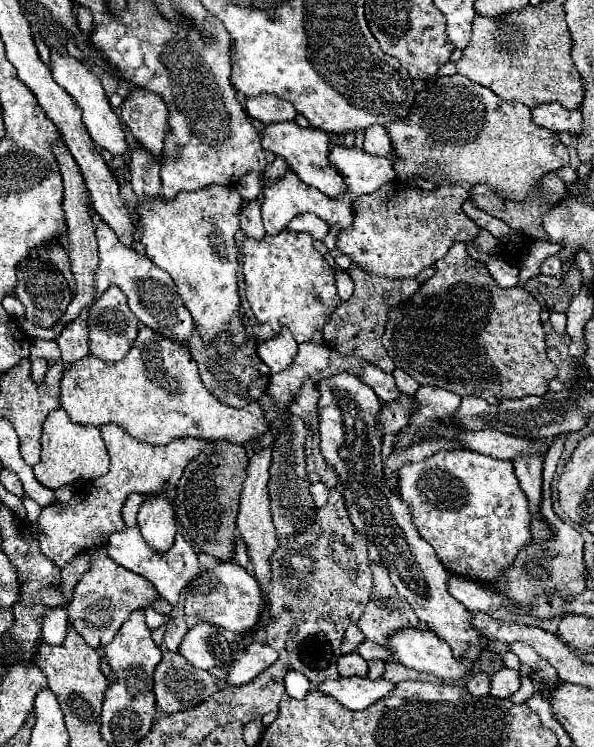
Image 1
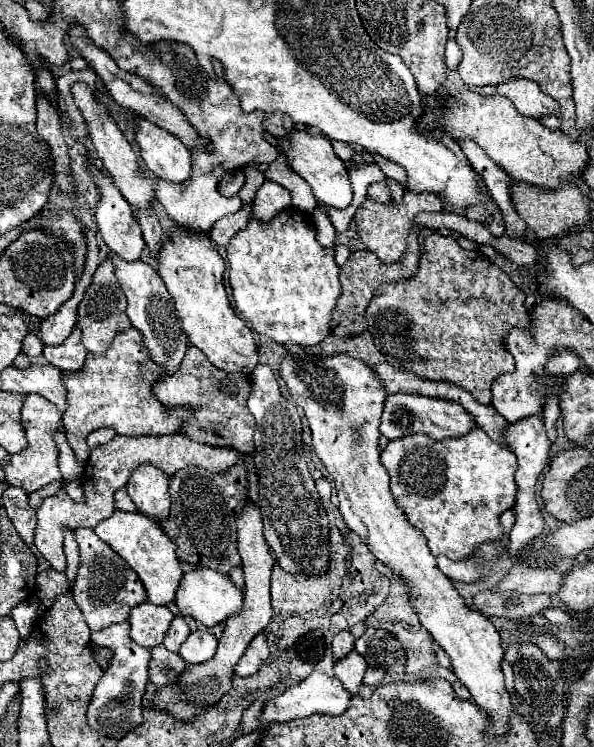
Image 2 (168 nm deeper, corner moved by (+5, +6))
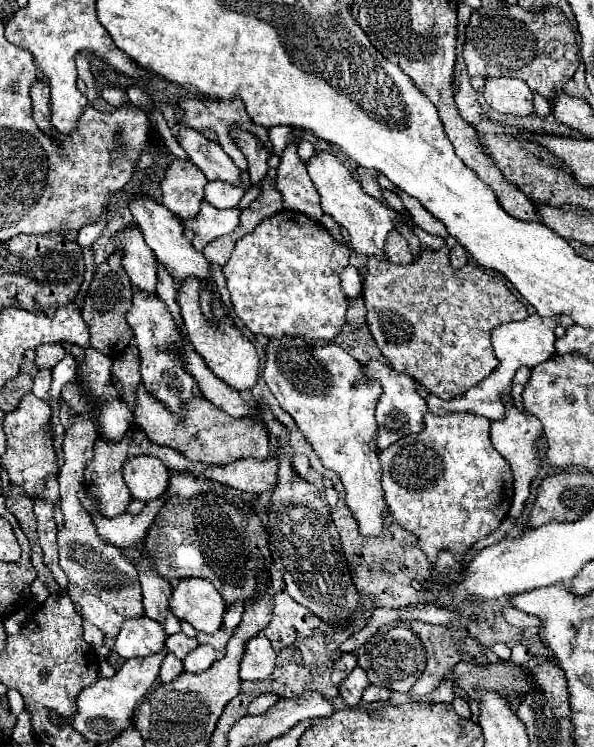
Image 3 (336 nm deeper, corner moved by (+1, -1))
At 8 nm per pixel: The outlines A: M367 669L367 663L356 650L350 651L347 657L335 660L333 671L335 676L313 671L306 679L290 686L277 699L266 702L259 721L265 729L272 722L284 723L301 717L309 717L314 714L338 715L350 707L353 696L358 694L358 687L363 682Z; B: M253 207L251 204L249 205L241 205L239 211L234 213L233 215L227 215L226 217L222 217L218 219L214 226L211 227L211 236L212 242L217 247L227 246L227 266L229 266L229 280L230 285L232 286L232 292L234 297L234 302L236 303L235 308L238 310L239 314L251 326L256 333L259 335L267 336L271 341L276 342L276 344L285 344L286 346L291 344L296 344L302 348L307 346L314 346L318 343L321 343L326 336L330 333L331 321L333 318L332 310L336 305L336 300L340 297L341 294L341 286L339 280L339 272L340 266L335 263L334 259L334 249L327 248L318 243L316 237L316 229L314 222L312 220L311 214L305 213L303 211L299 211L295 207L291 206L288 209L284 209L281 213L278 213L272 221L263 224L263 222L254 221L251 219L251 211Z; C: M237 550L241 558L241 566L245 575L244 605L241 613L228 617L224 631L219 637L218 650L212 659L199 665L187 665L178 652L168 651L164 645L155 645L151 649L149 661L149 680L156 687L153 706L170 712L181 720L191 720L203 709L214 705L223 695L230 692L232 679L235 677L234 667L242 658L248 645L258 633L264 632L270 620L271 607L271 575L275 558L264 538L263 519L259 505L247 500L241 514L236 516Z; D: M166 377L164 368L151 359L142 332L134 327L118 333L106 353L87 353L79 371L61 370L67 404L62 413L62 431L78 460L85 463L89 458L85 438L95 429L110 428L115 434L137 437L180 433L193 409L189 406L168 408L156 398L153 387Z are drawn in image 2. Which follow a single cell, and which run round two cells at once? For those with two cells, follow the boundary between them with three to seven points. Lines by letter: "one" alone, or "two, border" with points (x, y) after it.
A: two, border (335, 675), (343, 685), (353, 695)
B: two, border (251, 219), (238, 232), (227, 245)
C: two, border (187, 665), (178, 680), (163, 689), (157, 690)
D: one

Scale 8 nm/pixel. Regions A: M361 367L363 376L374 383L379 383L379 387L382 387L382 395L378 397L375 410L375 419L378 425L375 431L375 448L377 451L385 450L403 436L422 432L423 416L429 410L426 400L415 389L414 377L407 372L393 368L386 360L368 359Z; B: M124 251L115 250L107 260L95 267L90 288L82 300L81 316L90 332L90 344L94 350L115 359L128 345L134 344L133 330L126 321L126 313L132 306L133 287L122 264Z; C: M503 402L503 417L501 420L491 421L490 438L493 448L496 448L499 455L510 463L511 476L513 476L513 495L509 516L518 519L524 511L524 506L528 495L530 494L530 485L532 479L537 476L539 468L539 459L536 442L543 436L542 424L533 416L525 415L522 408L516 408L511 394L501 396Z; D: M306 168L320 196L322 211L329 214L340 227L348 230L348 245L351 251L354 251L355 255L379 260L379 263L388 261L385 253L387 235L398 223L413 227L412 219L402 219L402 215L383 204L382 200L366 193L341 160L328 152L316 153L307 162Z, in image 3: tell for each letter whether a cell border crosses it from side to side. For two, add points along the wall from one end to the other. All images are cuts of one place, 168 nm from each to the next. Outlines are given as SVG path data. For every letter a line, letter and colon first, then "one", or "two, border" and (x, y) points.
A: one
B: one
C: one
D: one

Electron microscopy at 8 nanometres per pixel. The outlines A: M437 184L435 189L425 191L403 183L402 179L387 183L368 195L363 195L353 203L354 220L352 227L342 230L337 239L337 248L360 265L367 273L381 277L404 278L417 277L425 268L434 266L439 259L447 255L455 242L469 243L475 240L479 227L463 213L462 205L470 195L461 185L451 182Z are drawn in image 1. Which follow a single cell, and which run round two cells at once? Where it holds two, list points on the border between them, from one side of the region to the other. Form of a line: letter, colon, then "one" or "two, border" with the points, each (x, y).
A: one

